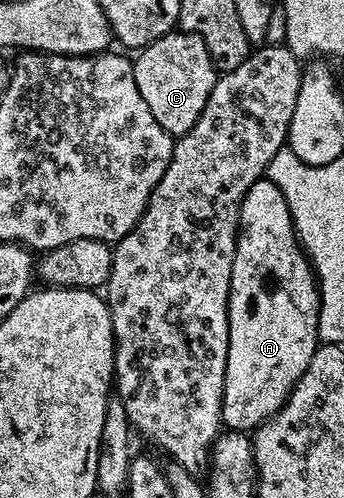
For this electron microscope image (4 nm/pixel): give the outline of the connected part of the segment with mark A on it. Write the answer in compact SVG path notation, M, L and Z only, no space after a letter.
M267 178L256 180L247 190L237 216L237 245L229 287L229 349L221 399L221 422L226 429L252 433L285 405L289 391L297 385L319 346L320 305L317 274L297 239L289 207L279 186Z

